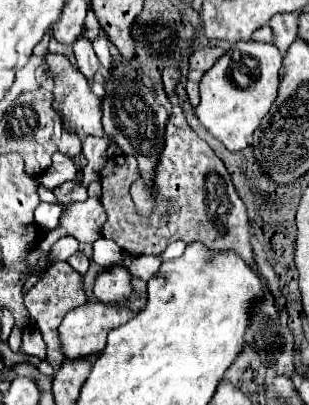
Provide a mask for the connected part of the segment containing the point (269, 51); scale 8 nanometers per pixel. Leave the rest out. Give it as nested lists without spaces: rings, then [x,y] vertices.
[[[241,40],[205,72],[199,86],[201,102],[195,108],[195,114],[199,122],[231,152],[243,150],[249,144],[249,136],[257,130],[263,116],[275,102],[281,60],[283,56],[275,44]]]

